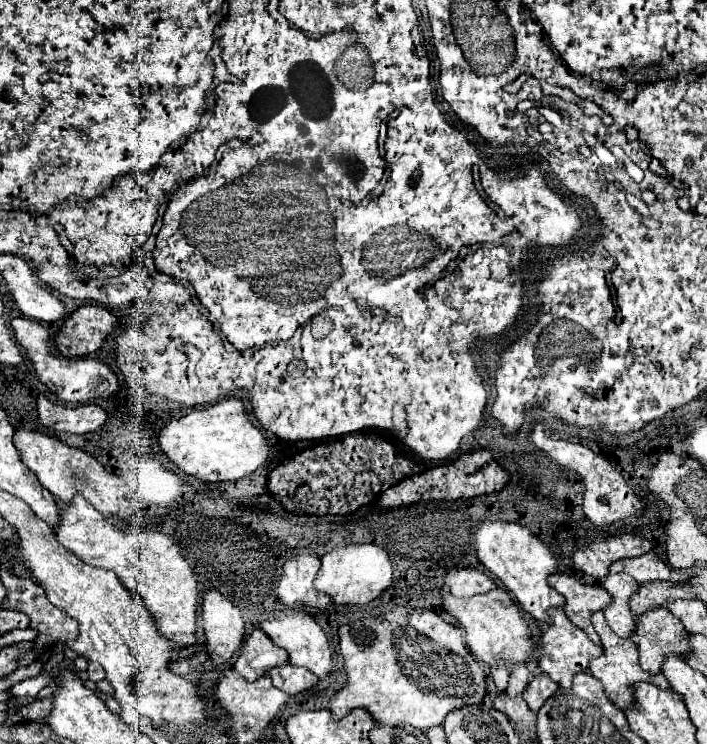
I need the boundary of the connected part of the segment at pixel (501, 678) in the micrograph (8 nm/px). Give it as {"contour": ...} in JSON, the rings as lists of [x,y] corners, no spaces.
{"contour":[[[501,659],[497,662],[496,665],[490,666],[490,674],[499,691],[507,689],[509,673]]]}

